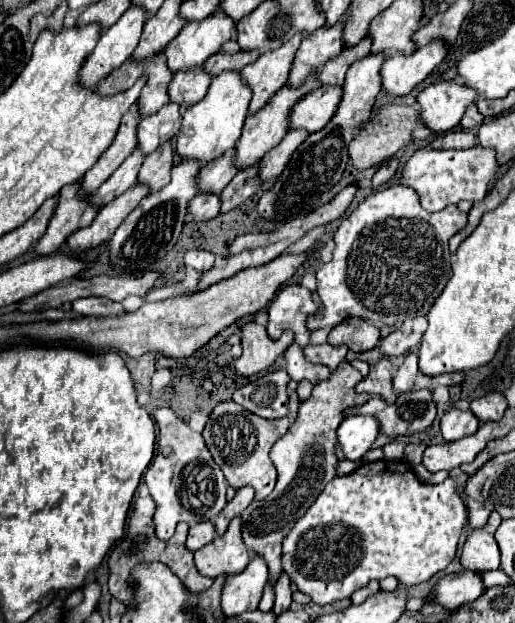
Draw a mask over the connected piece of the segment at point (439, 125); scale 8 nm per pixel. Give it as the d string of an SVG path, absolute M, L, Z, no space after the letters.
M436 82L418 94L420 118L434 132L448 132L460 124L468 106L476 100L478 92L462 82Z

